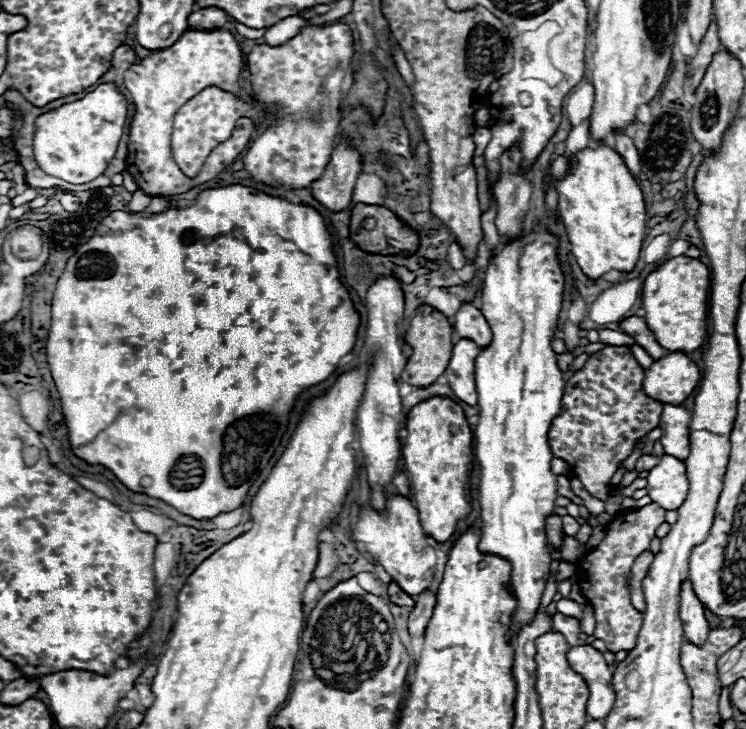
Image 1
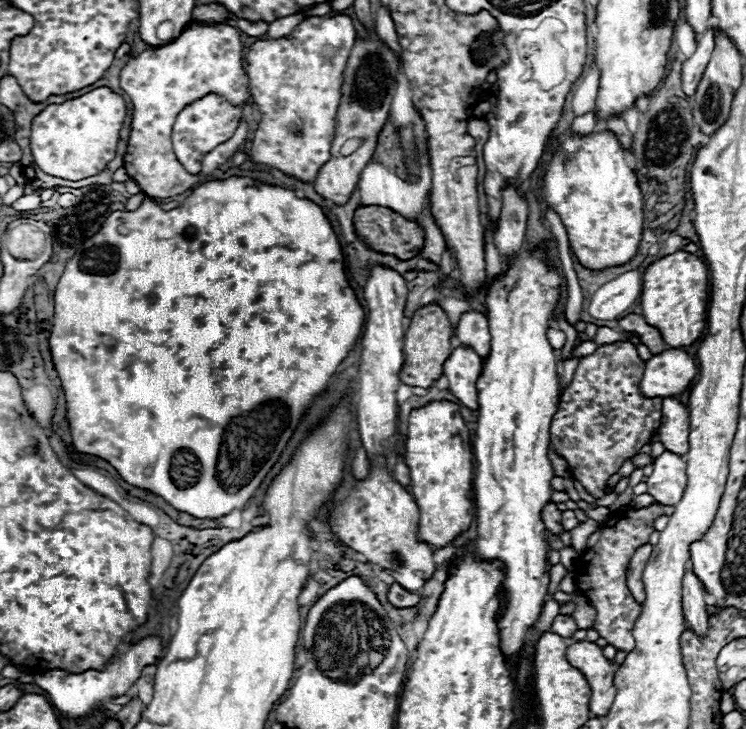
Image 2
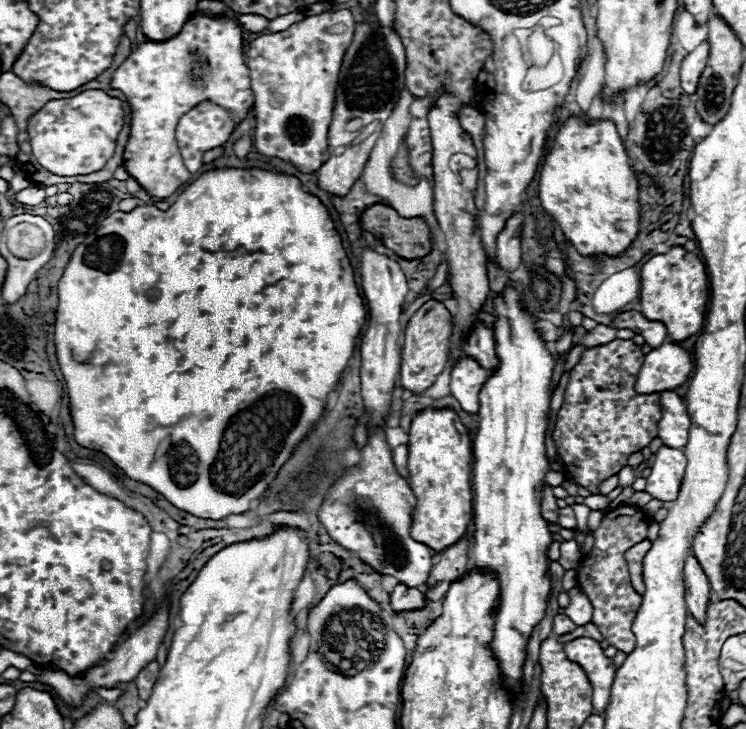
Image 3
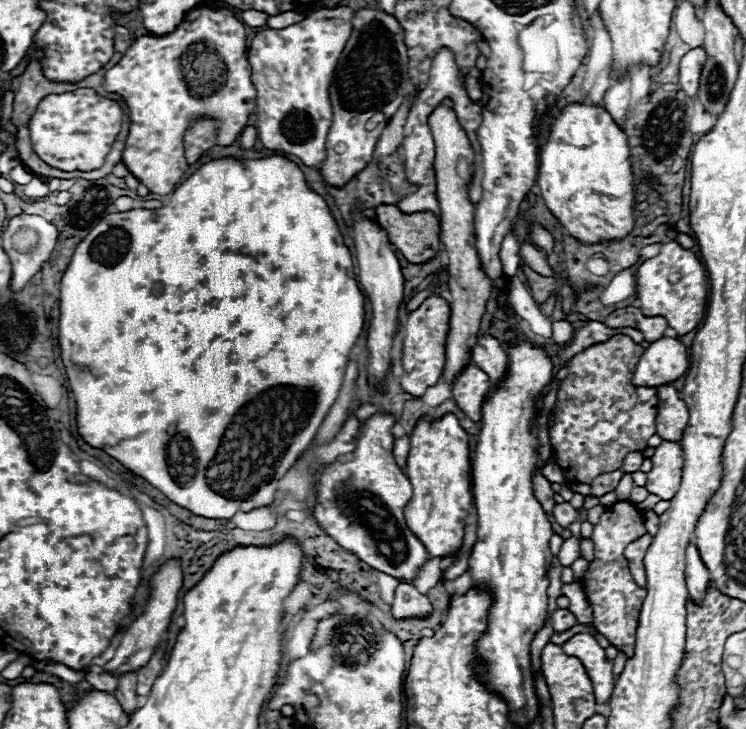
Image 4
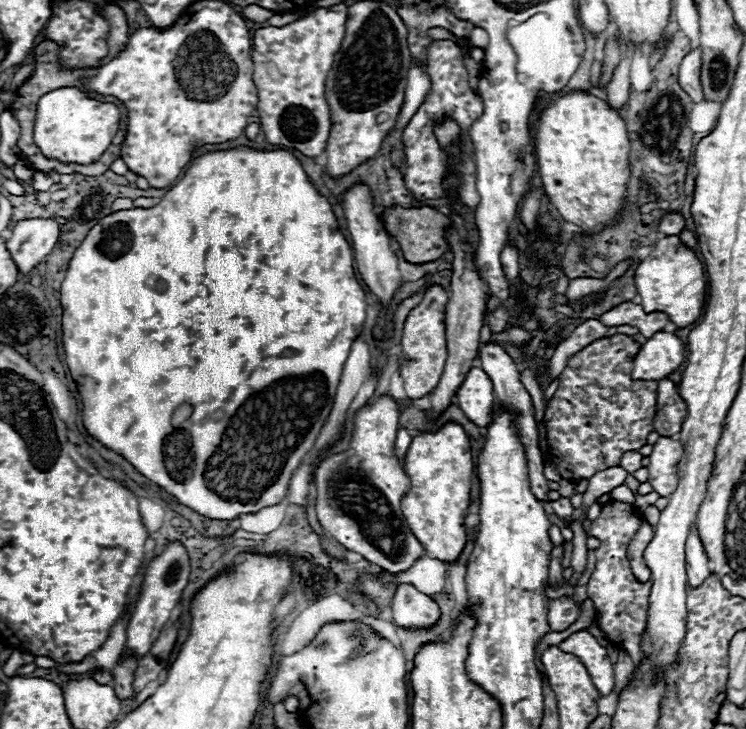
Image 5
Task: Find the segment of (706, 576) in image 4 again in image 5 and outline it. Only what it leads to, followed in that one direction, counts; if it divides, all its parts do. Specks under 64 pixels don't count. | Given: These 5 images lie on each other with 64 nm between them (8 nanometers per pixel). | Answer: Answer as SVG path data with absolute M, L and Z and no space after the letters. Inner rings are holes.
M692 524L690 536L686 542L686 570L688 570L688 584L702 584L710 572L708 556L704 552L696 524Z

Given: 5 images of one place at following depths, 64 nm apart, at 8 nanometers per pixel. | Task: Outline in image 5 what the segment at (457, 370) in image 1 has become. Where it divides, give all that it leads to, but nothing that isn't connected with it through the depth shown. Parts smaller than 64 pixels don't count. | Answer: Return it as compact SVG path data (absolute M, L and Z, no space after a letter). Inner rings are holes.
M472 368L464 384L456 392L456 400L462 412L478 426L488 426L492 422L492 412L496 406L494 386L482 368Z

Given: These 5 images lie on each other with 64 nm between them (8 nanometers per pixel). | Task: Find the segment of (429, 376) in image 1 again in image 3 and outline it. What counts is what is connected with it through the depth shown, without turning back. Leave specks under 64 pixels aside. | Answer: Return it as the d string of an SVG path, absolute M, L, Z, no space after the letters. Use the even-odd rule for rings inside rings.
M428 300L406 324L406 342L402 350L402 368L400 368L400 386L410 392L424 392L430 388L438 374L444 370L450 354L450 334L452 334L452 316L446 306L438 300Z

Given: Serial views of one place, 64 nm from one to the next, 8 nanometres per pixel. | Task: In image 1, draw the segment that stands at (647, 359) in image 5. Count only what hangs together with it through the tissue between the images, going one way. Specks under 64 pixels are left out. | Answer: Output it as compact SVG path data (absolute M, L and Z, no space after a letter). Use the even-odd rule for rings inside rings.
M670 352L644 372L642 390L664 404L680 404L700 382L700 368L684 354Z

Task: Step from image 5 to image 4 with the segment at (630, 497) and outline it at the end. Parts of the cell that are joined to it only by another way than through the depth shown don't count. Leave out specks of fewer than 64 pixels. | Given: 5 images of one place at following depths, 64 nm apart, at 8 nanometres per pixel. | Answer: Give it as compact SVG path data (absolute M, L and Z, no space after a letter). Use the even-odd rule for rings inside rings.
M624 473L615 491L617 492L618 500L628 500L630 498L631 490L634 487L631 473Z

